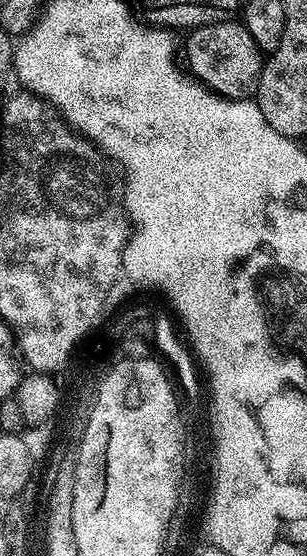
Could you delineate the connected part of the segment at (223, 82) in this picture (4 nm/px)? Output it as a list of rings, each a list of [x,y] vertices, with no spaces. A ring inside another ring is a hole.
[[[229,18],[194,28],[187,33],[185,40],[188,41],[182,44],[182,56],[184,52],[188,59],[187,71],[204,87],[228,100],[251,100],[255,97],[266,56],[254,38],[250,38],[250,30],[246,30],[243,22]]]

